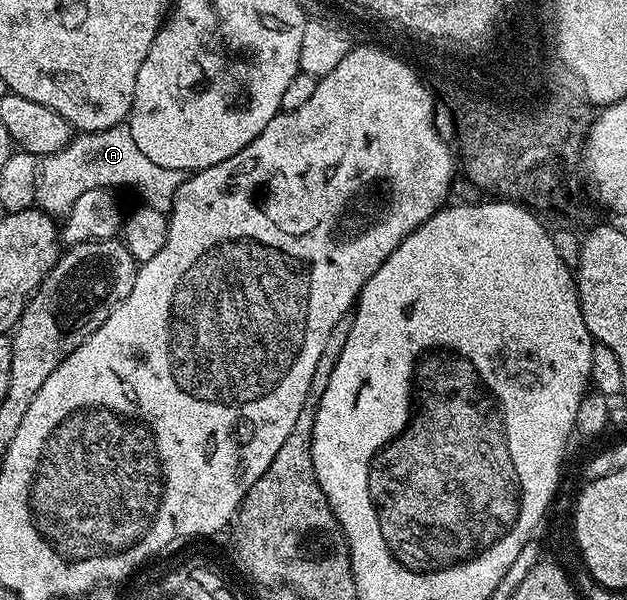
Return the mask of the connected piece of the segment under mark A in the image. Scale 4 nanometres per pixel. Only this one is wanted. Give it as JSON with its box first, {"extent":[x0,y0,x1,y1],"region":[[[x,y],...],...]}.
{"extent":[35,124,189,216],"region":[[[120,124],[113,128],[98,130],[92,134],[76,133],[61,152],[53,152],[42,159],[37,170],[35,200],[38,209],[52,216],[65,216],[77,204],[84,192],[93,188],[120,188],[128,186],[139,193],[139,202],[170,215],[177,188],[189,177],[188,171],[177,168],[161,168],[161,164],[149,160],[133,141],[130,125]]]}

